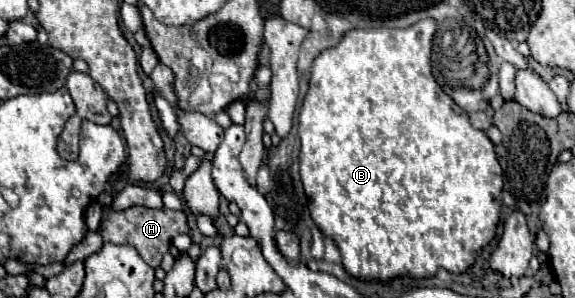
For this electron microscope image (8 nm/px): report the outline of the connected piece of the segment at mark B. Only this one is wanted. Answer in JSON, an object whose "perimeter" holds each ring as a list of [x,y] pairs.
{"perimeter":[[[420,19],[418,23],[406,29],[354,29],[344,35],[344,39],[332,47],[322,51],[312,65],[310,75],[310,89],[304,99],[302,111],[299,113],[298,134],[300,136],[300,175],[304,183],[304,191],[310,199],[308,209],[316,223],[316,227],[330,237],[340,253],[346,271],[362,281],[392,281],[396,277],[434,277],[438,269],[446,269],[450,273],[464,273],[468,271],[480,251],[494,239],[496,227],[500,221],[500,207],[502,207],[502,169],[494,153],[492,141],[486,137],[484,131],[478,131],[470,125],[468,115],[446,97],[442,87],[432,77],[430,69],[430,51],[432,51],[432,37],[436,31],[434,19]]]}

